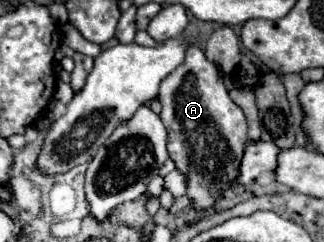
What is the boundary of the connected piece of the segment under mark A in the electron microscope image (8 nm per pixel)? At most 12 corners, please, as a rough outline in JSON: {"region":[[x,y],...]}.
{"region":[[197,46],[163,78],[169,156],[209,208],[237,176],[243,110]]}

